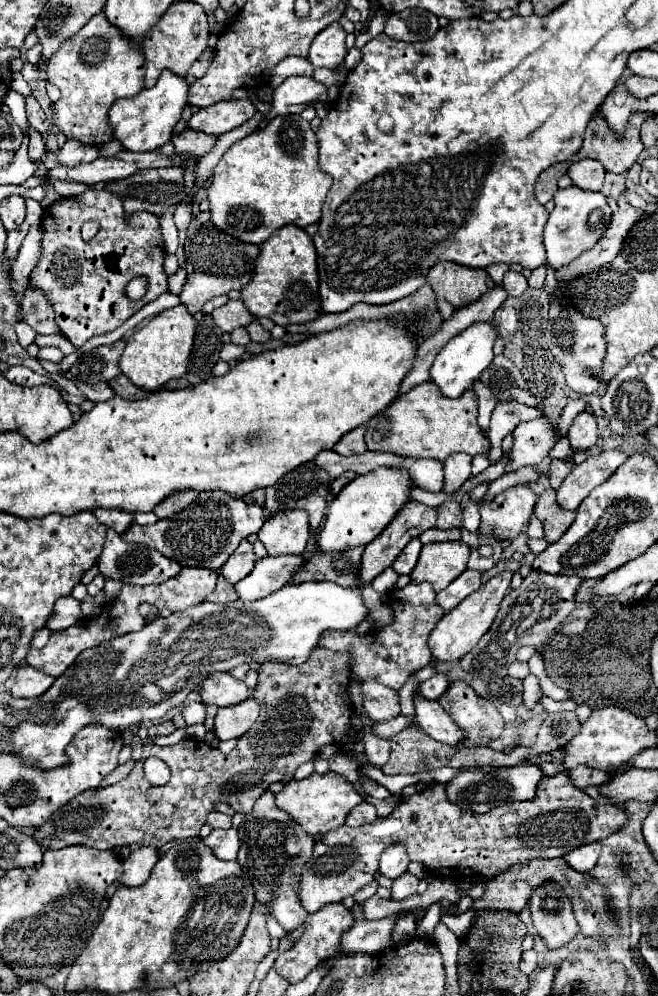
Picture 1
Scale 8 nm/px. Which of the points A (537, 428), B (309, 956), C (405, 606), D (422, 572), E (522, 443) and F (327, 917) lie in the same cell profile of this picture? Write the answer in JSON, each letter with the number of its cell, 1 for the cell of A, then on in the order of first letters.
{"A":1,"B":2,"C":3,"D":4,"E":1,"F":2}

